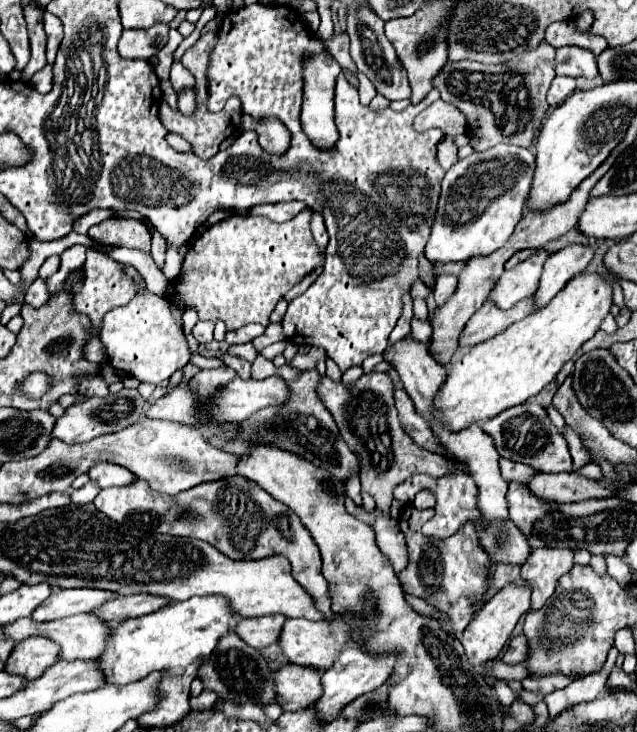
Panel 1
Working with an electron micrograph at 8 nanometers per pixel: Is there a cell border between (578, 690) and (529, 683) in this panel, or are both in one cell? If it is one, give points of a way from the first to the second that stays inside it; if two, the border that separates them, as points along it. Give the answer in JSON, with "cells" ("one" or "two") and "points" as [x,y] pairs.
{"cells":"two","points":[[545,695],[551,694],[554,690],[566,688],[566,686],[569,686],[574,680],[578,680],[578,678],[583,678],[584,676]]}

